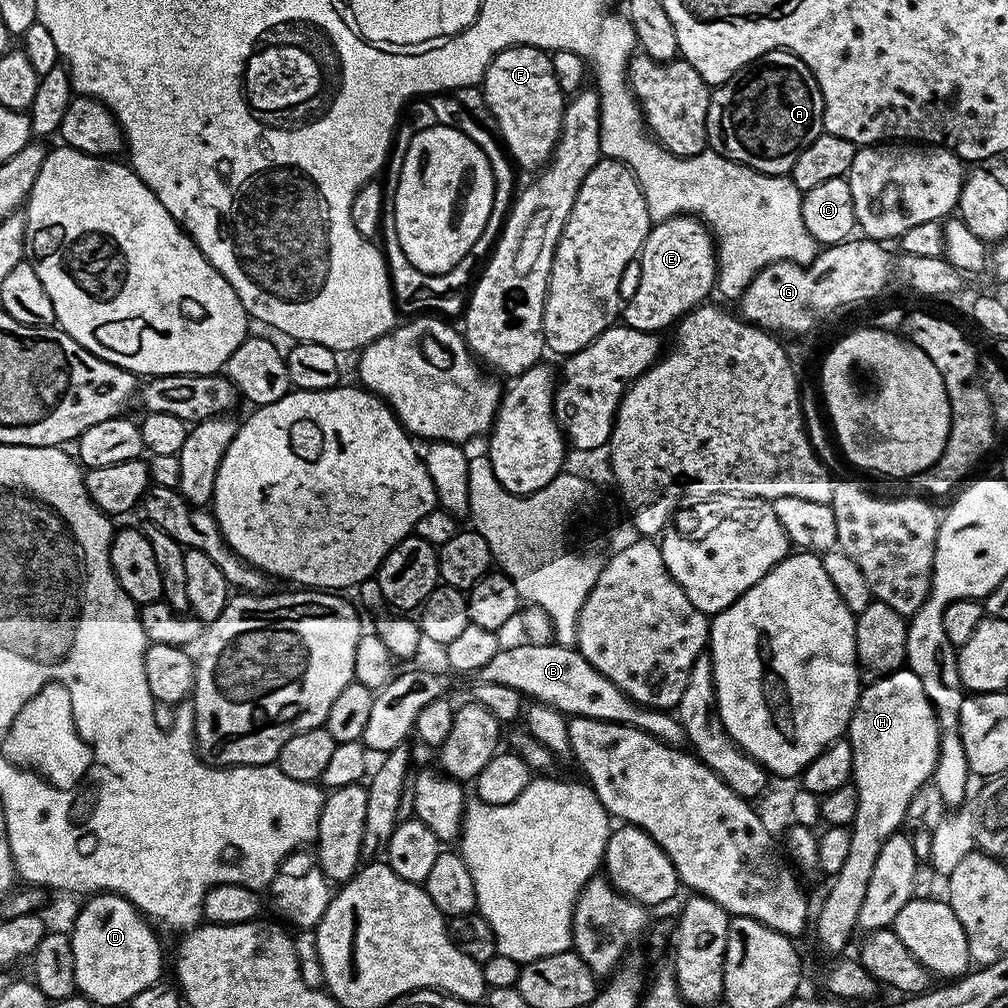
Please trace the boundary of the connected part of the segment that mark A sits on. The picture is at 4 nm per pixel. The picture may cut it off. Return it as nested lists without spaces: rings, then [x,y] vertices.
[[[775,48],[773,52],[759,56],[753,64],[739,68],[726,83],[715,85],[711,89],[708,98],[708,113],[706,114],[706,130],[708,131],[708,148],[717,152],[719,156],[724,156],[736,164],[744,164],[747,168],[752,168],[755,172],[761,172],[767,176],[788,176],[800,151],[806,146],[810,146],[810,142],[814,142],[814,138],[818,138],[824,132],[824,99],[820,93],[818,82],[812,71],[806,66],[806,62],[802,62],[802,58],[798,58],[790,51]]]

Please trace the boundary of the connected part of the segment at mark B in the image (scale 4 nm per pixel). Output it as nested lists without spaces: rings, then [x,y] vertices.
[[[528,641],[519,643],[501,647],[498,654],[474,674],[475,679],[482,684],[510,686],[537,703],[557,709],[568,718],[581,716],[609,720],[611,724],[629,724],[631,728],[650,733],[664,744],[680,746],[685,743],[680,721],[671,711],[640,707],[626,693],[618,690],[606,674],[598,674],[598,670],[594,670],[594,666],[590,666],[574,646],[555,642],[546,646],[534,646]]]

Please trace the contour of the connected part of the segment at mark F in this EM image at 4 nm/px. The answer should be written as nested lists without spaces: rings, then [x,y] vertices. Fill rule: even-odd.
[[[525,44],[502,50],[490,62],[482,81],[482,87],[488,108],[493,118],[496,119],[496,127],[509,157],[519,167],[521,164],[522,167],[533,168],[533,170],[543,168],[552,159],[552,151],[555,150],[560,137],[566,103],[566,93],[558,86],[558,78],[554,78],[551,55],[543,48],[531,48]]]

